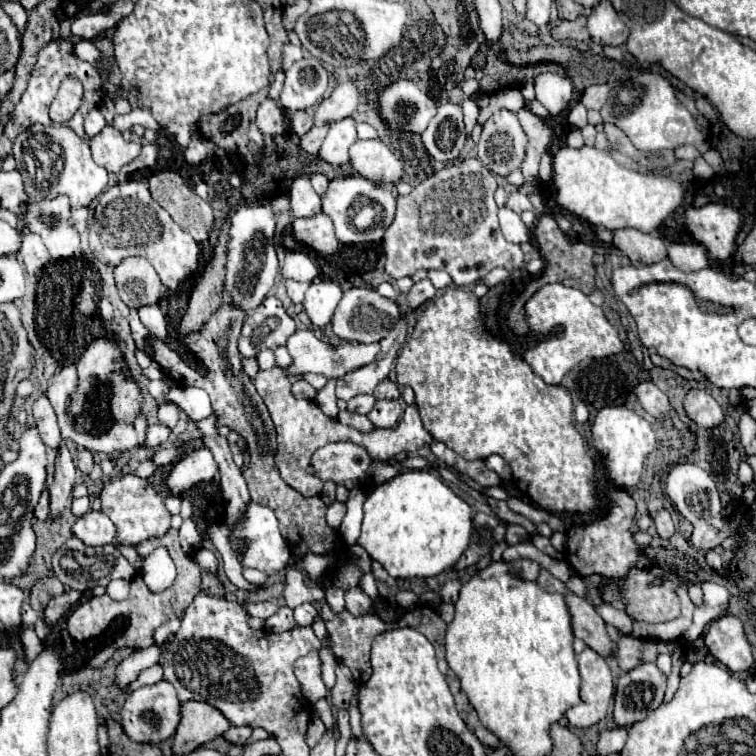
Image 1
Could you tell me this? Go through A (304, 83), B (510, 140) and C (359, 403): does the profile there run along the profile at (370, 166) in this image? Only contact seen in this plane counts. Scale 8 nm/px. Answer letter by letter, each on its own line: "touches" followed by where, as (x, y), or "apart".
A: apart
B: apart
C: apart

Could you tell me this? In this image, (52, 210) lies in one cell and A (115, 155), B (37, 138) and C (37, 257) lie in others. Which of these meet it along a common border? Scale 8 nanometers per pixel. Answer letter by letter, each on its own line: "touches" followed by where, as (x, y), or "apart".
A: apart
B: touches (59, 195)
C: touches (42, 241)

